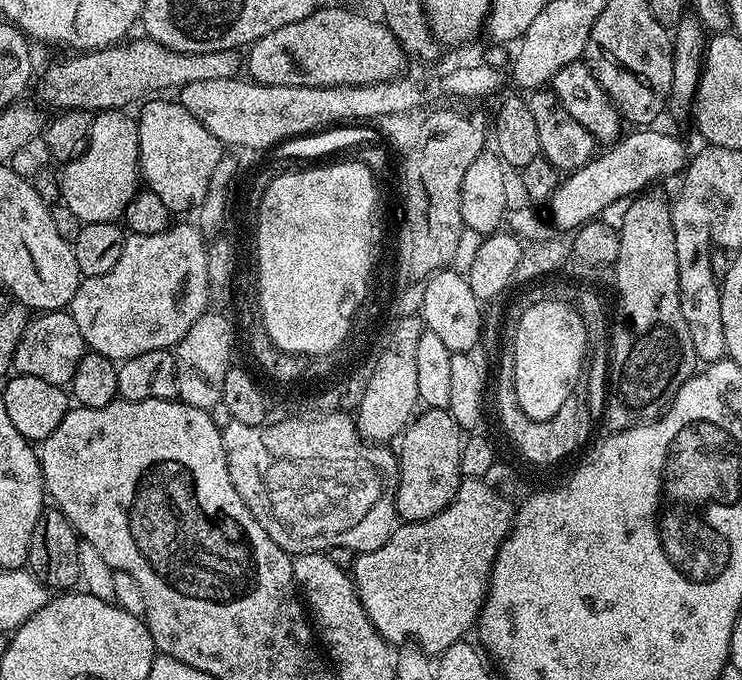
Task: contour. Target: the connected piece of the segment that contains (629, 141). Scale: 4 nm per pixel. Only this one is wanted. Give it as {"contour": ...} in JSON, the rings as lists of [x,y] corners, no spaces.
{"contour":[[[640,128],[632,131],[634,133],[621,137],[616,143],[613,143],[609,148],[610,151],[601,155],[595,155],[585,165],[577,168],[572,173],[569,173],[557,185],[555,191],[549,197],[548,206],[550,206],[549,219],[555,229],[569,230],[574,232],[577,228],[595,220],[603,215],[605,209],[610,207],[614,202],[633,197],[642,191],[645,191],[654,180],[664,176],[679,175],[684,168],[687,167],[687,162],[690,158],[689,153],[686,154],[685,146],[674,136],[664,134],[658,131],[658,128]]]}

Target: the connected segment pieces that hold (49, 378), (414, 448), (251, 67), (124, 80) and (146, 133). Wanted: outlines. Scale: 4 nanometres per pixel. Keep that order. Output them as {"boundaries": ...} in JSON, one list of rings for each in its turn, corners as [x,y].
{"boundaries":[[[[45,311],[29,319],[12,355],[12,368],[22,376],[33,376],[42,378],[42,382],[68,386],[71,385],[74,370],[78,370],[78,362],[83,358],[85,351],[84,339],[78,331],[71,311]]],[[[425,407],[423,411],[409,423],[398,440],[400,477],[396,491],[396,515],[409,524],[434,518],[434,514],[446,510],[454,494],[458,494],[462,479],[460,459],[465,437],[458,422],[447,408]]],[[[319,8],[304,20],[290,26],[282,26],[246,48],[246,72],[257,84],[270,86],[306,86],[307,88],[329,88],[335,84],[377,84],[397,79],[401,75],[400,63],[406,55],[386,24],[379,19],[359,16],[348,8]]],[[[147,38],[131,40],[113,44],[110,48],[84,50],[69,55],[72,56],[69,60],[60,60],[50,65],[41,76],[39,73],[34,84],[34,92],[36,88],[36,96],[41,100],[39,103],[56,108],[52,110],[83,110],[93,114],[111,112],[127,109],[127,104],[135,100],[143,101],[153,94],[167,93],[164,92],[167,88],[179,90],[190,82],[206,82],[209,78],[234,80],[242,72],[242,56],[236,50],[202,54],[172,52],[166,46]]],[[[152,98],[143,105],[138,123],[140,125],[140,171],[147,191],[158,194],[168,208],[169,213],[188,212],[199,209],[206,198],[206,190],[210,190],[210,174],[214,174],[214,166],[218,166],[222,155],[222,145],[190,110],[186,110],[175,99]]]]}

